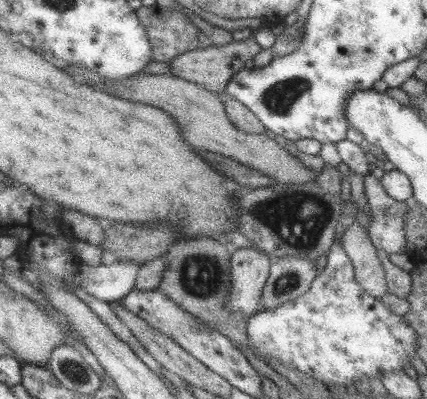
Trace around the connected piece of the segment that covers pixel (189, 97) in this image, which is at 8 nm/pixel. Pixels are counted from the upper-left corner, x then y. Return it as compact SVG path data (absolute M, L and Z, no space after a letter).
M60 62L68 74L76 74L80 78L74 78L84 84L98 84L96 90L102 90L106 94L131 102L140 102L154 106L166 112L176 121L178 133L194 149L206 150L216 153L218 156L235 160L243 166L248 166L258 172L262 172L272 178L278 184L304 184L312 182L316 173L312 173L300 159L290 155L283 147L280 147L274 139L268 139L264 133L250 134L240 131L230 123L227 112L222 105L222 97L219 93L213 93L204 87L182 80L167 73L150 75L143 72L132 74L126 80L104 80L102 76L94 74L92 70L80 68L76 64Z

